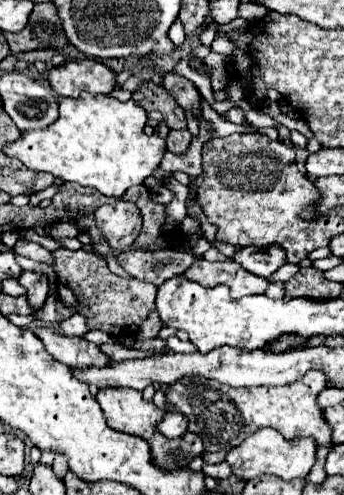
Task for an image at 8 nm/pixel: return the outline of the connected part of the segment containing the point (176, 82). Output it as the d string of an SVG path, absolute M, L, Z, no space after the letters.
M166 74L164 76L164 88L168 90L168 94L172 94L176 98L176 102L184 110L188 110L192 114L198 114L200 94L198 94L196 86L190 80L186 80L182 76L176 76L176 74Z

